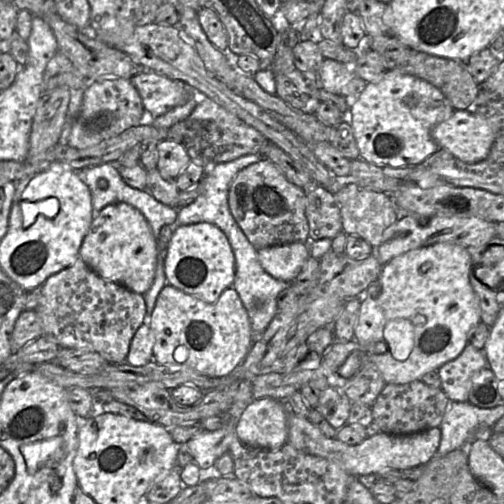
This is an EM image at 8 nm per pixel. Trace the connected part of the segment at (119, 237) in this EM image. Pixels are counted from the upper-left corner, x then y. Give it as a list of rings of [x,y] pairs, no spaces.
[[[127,203],[105,206],[92,219],[79,257],[100,277],[143,295],[151,287],[159,258],[159,241],[143,214]]]

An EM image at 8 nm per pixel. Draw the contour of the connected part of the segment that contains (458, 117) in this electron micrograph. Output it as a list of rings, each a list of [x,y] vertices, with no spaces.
[[[454,110],[450,118],[433,128],[431,136],[440,149],[447,150],[453,156],[466,163],[479,163],[486,159],[494,143],[494,133],[488,121],[482,115],[478,115],[471,110]]]

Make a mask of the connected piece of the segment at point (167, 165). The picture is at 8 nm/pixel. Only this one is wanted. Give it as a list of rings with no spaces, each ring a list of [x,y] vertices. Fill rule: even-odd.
[[[174,140],[158,142],[157,151],[156,169],[165,179],[176,179],[191,161],[184,146]]]

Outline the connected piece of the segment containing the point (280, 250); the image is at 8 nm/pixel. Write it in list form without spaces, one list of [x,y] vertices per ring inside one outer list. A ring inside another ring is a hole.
[[[295,242],[257,250],[263,269],[277,280],[291,283],[310,256],[309,242]]]

